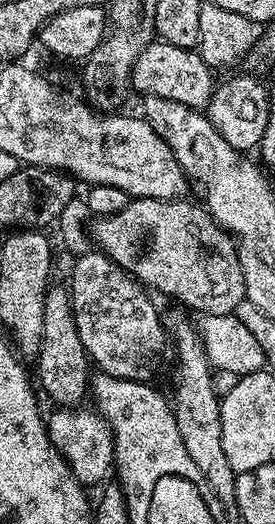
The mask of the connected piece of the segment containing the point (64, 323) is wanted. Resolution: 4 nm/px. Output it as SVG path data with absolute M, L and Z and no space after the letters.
M54 283L50 285L44 298L43 340L36 359L37 379L40 389L61 408L80 407L91 388L91 359L81 342L74 318L70 289L66 285Z

